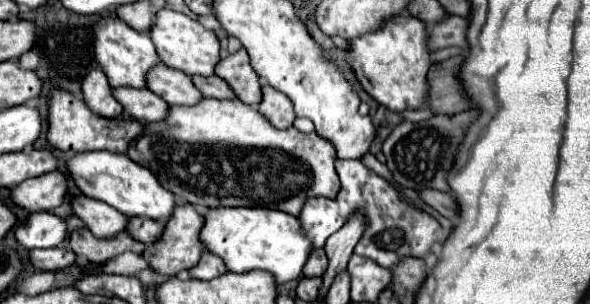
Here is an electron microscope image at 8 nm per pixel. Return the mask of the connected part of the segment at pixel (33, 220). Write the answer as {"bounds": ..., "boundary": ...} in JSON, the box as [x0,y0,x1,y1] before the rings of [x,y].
{"bounds":[16,212,66,248],"boundary":[[[34,212],[18,226],[16,240],[26,248],[54,248],[66,238],[66,222],[50,212]]]}

